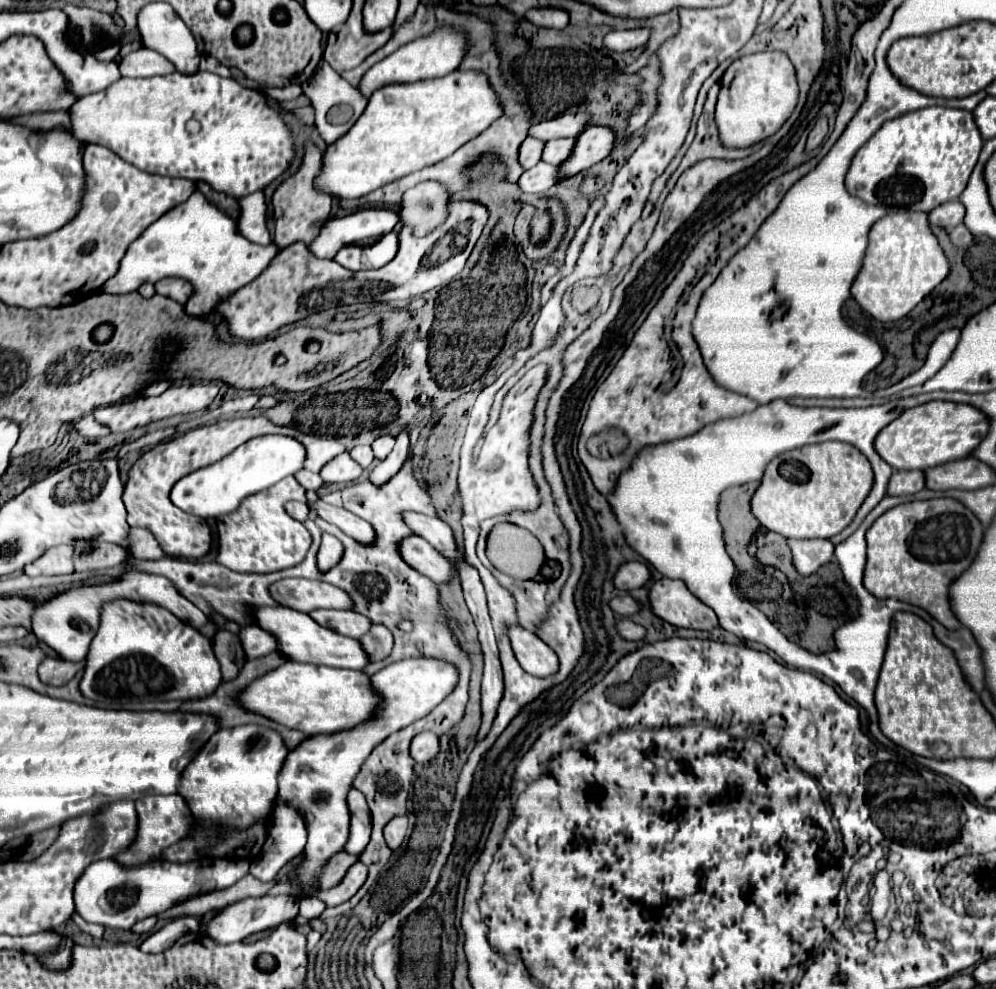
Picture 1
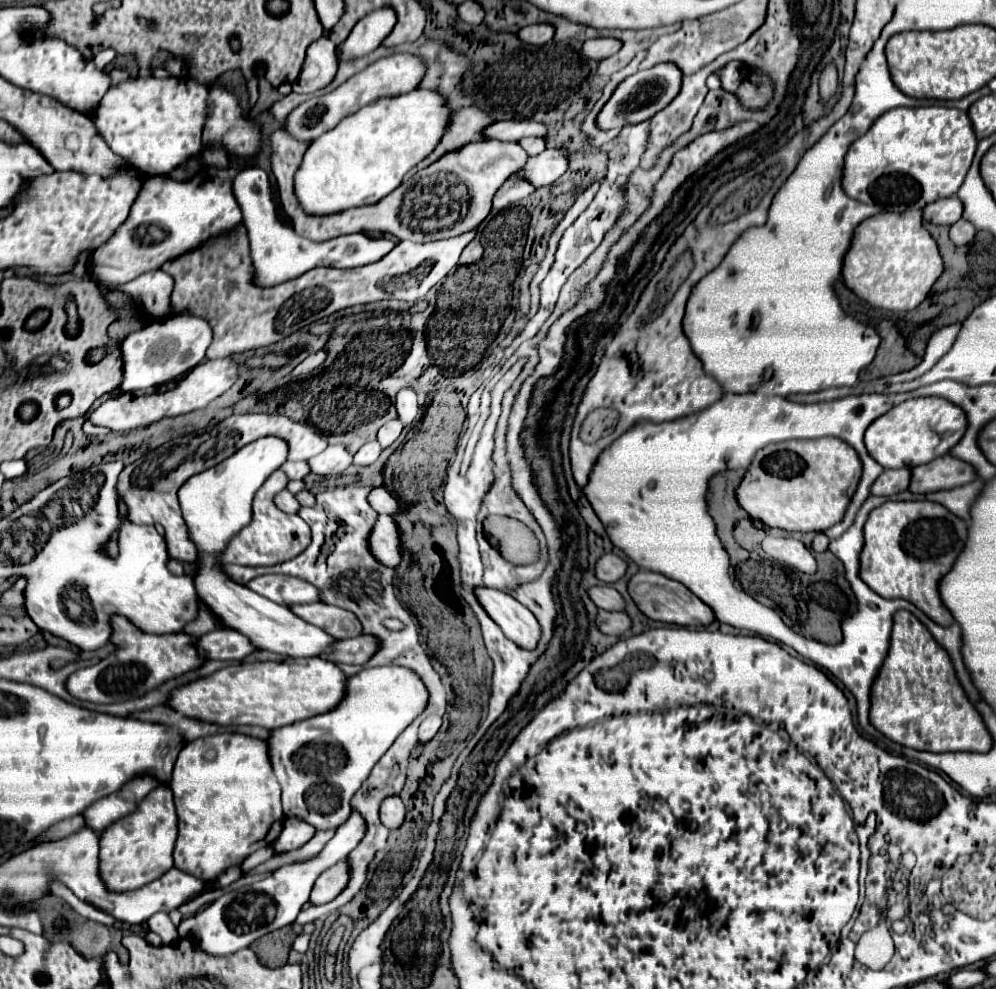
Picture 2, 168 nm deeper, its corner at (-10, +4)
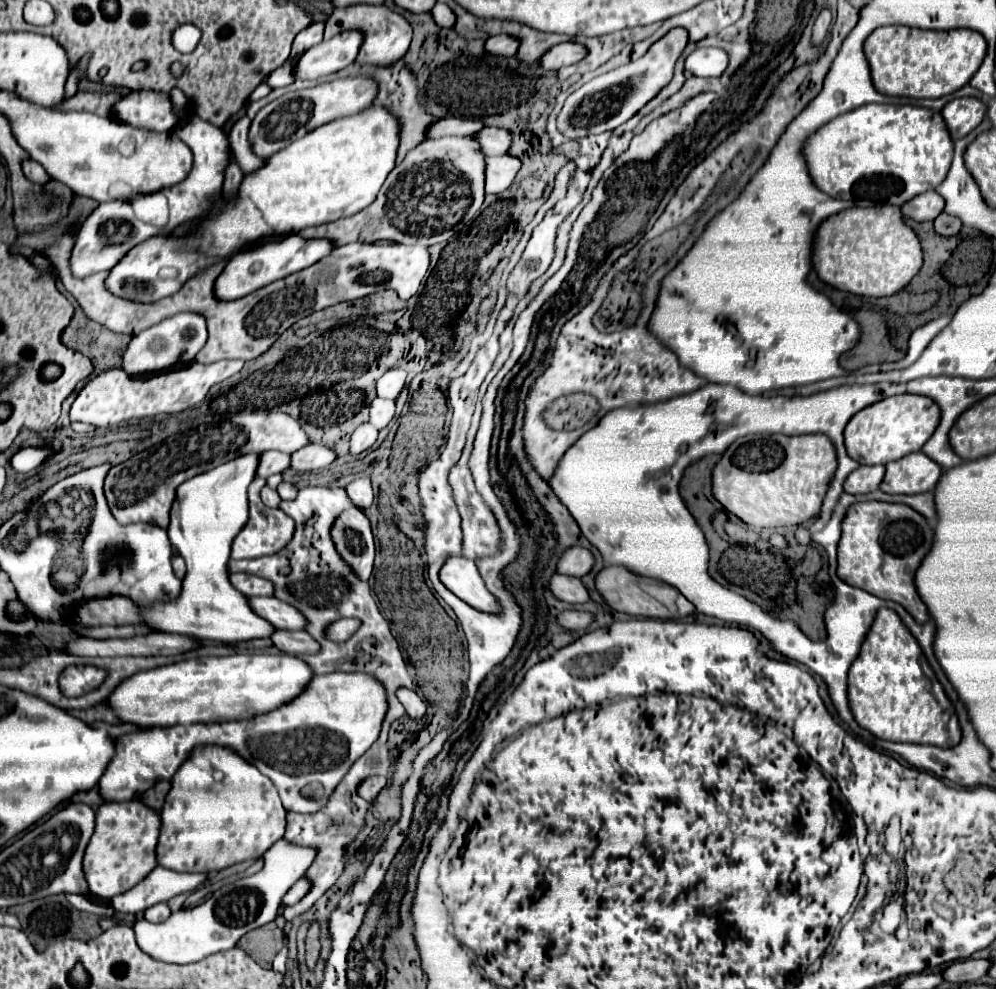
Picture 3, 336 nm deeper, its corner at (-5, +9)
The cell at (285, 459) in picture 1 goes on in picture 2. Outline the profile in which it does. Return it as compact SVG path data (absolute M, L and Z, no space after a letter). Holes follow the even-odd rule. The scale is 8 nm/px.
M274 436L260 438L238 450L232 458L184 482L184 486L178 490L178 502L182 508L182 518L188 526L188 534L198 550L194 572L196 592L198 598L218 618L218 622L224 628L244 634L252 644L256 644L256 650L270 650L292 658L310 658L328 652L334 638L324 630L300 620L286 606L268 598L260 598L260 594L232 582L222 570L222 552L226 550L232 536L252 520L252 498L256 490L274 470L286 462L286 456L288 444L284 440Z

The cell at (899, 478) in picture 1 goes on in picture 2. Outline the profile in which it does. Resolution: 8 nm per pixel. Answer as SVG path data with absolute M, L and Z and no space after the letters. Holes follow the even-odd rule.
M896 468L896 470L884 470L880 478L872 484L874 496L890 496L896 492L906 490L910 482L910 468Z

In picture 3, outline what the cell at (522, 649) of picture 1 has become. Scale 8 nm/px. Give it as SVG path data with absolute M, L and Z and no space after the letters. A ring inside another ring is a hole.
M467 557L447 559L447 565L443 565L443 571L439 573L439 577L449 591L459 595L471 607L491 615L503 613L499 599L487 589L483 577L477 571L477 565L471 559Z

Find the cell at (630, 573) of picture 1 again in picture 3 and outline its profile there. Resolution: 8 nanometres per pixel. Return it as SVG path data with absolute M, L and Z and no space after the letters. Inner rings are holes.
M571 547L565 551L565 555L559 561L559 573L583 577L595 567L595 557L585 547Z

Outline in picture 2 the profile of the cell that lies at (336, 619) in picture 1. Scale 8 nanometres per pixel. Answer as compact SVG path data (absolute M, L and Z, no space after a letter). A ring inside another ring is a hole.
M312 602L312 604L288 606L288 608L298 618L304 618L304 620L312 622L314 626L320 626L326 634L332 634L332 638L336 638L336 640L354 638L354 636L360 636L360 632L362 632L358 618L352 612L342 610L338 606Z

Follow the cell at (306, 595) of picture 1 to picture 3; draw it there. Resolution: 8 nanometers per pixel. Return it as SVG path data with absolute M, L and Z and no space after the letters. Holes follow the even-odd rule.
M235 573L229 577L231 583L247 597L255 597L255 595L273 595L275 593L275 585L273 581L259 577L259 575L251 575L251 573Z

